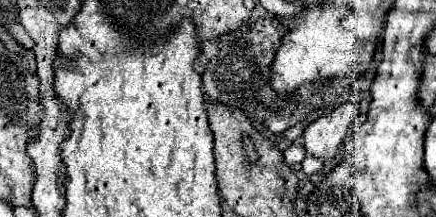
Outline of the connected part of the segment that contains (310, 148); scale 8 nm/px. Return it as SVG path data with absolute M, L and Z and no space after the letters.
M352 102L340 104L328 116L318 118L304 130L304 148L308 154L324 160L332 160L348 136L354 120L358 116L358 106Z

